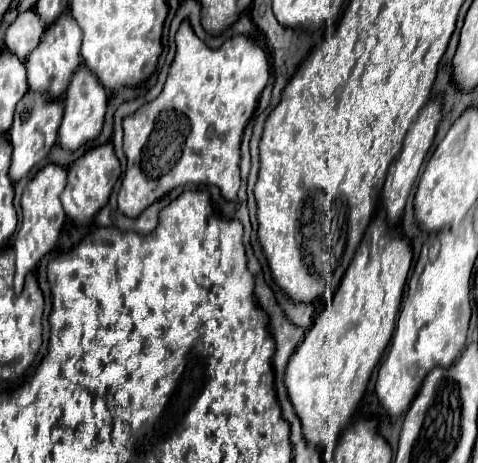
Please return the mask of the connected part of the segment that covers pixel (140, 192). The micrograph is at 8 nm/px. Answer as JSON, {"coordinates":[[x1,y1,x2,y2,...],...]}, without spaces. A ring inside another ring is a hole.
{"coordinates":[[186,18,182,24,180,24,180,30,176,32,176,56,174,56,174,62,168,70,168,78,166,78,166,84,164,84,164,90,160,92,160,96,148,104,144,104,142,108,138,108,134,114,130,116,124,116,122,118,122,130,124,130,124,154,128,158,128,168,126,168,126,176,122,180,122,186,120,186,120,192,118,192,118,210,128,216,128,218,136,218,140,216,150,204,154,204,156,200,160,200,164,194,168,194,170,190,178,188,178,186,186,186,190,182,194,184,214,184,220,188,222,196,226,200,234,200,236,198,236,192,238,192,238,186,240,186,240,170,238,170,238,164,240,164,240,140,242,140,242,132,244,132,244,126,246,122,250,120,250,116,254,114,256,110,256,104,258,104,258,98,266,86,270,78,270,62,268,62,268,56,266,52,248,36,232,36,228,38,220,48,212,50,208,48,192,30,190,26,190,20]]}

